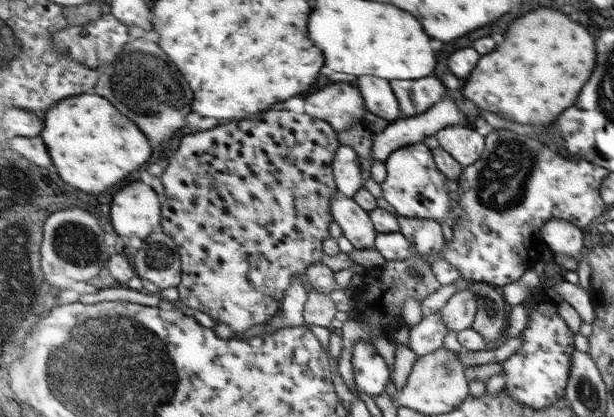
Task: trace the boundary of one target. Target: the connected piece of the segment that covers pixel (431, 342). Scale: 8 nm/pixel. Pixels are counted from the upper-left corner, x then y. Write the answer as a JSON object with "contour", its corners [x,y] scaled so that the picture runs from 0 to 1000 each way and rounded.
{"contour":[[[721,741],[689,765],[668,789],[666,835],[681,856],[694,854],[723,830],[723,808],[730,803],[731,784],[721,767]]]}

